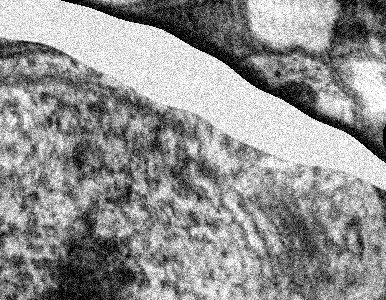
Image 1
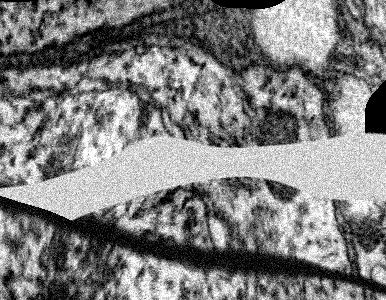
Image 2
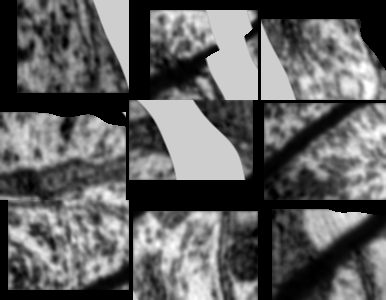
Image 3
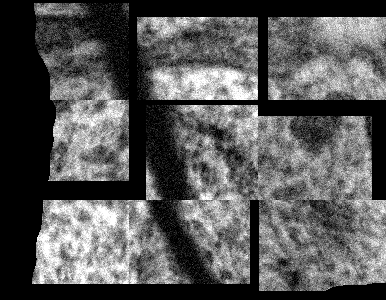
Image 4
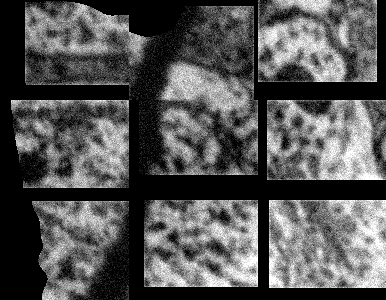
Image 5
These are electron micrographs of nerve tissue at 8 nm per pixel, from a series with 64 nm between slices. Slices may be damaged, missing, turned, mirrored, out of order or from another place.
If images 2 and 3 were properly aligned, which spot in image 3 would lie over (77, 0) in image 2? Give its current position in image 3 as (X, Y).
(47, 126)

